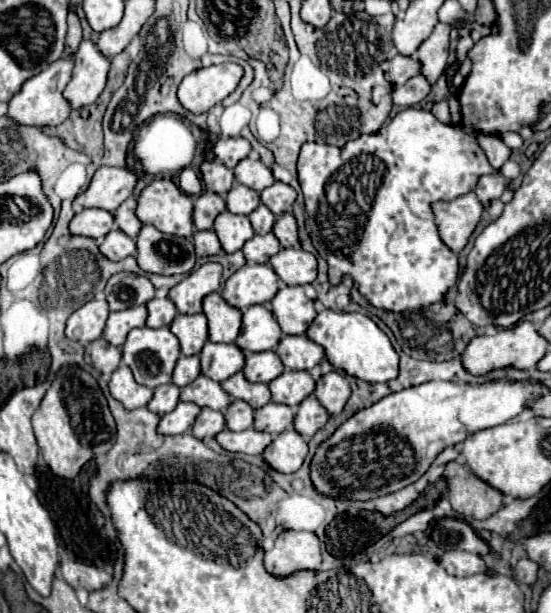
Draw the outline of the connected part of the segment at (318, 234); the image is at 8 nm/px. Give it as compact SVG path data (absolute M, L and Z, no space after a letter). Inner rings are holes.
M420 108L402 110L376 134L362 134L342 148L306 142L298 158L300 188L306 200L306 230L314 248L330 266L330 282L338 284L344 274L350 274L372 306L392 312L418 310L442 300L458 280L458 256L440 240L430 204L462 196L476 188L482 174L494 172L474 136L464 134L458 126L438 122L434 114ZM384 148L394 148L396 154L384 154Z

